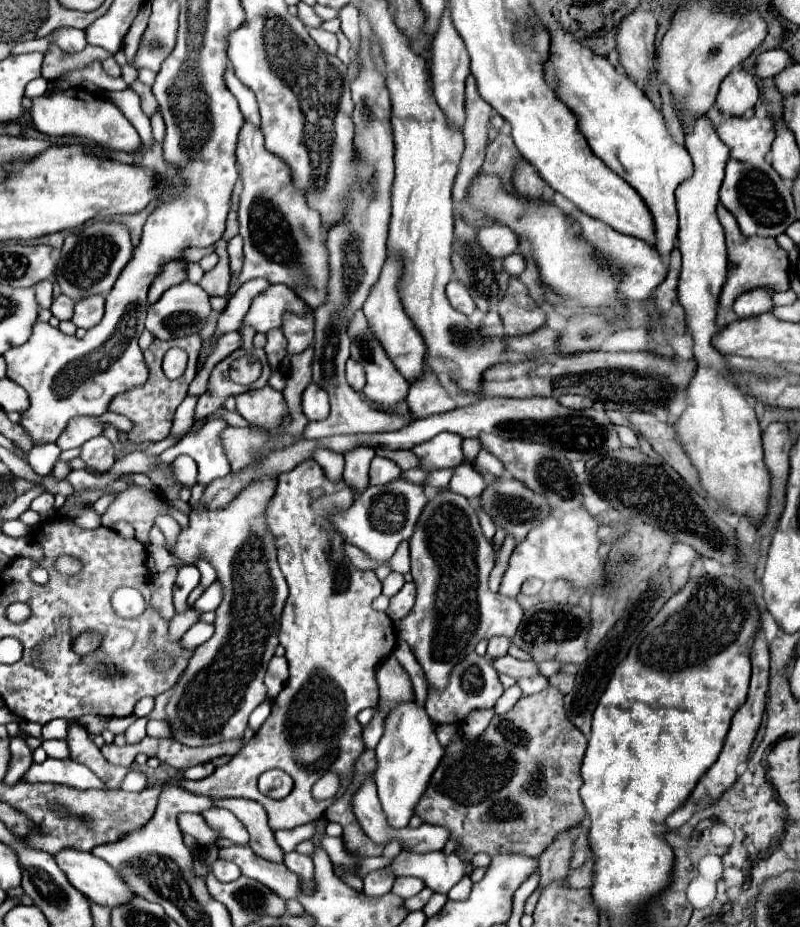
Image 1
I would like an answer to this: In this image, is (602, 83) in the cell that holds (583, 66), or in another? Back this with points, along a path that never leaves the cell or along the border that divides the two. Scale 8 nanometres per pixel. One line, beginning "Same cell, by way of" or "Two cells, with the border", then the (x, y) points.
Same cell, by way of (592, 74)

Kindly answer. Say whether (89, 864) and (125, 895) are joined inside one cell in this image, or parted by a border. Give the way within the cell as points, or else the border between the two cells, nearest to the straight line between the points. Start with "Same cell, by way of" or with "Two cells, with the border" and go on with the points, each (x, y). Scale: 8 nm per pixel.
Same cell, by way of (106, 879)

